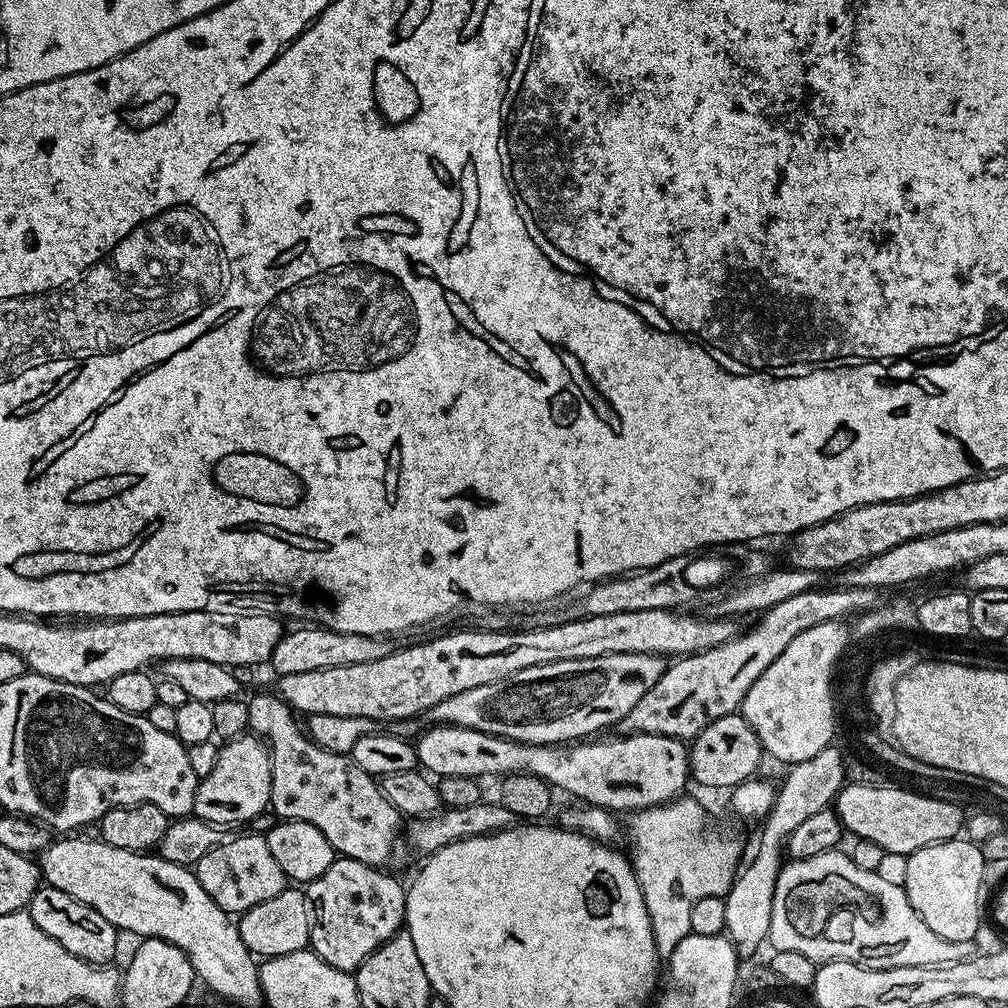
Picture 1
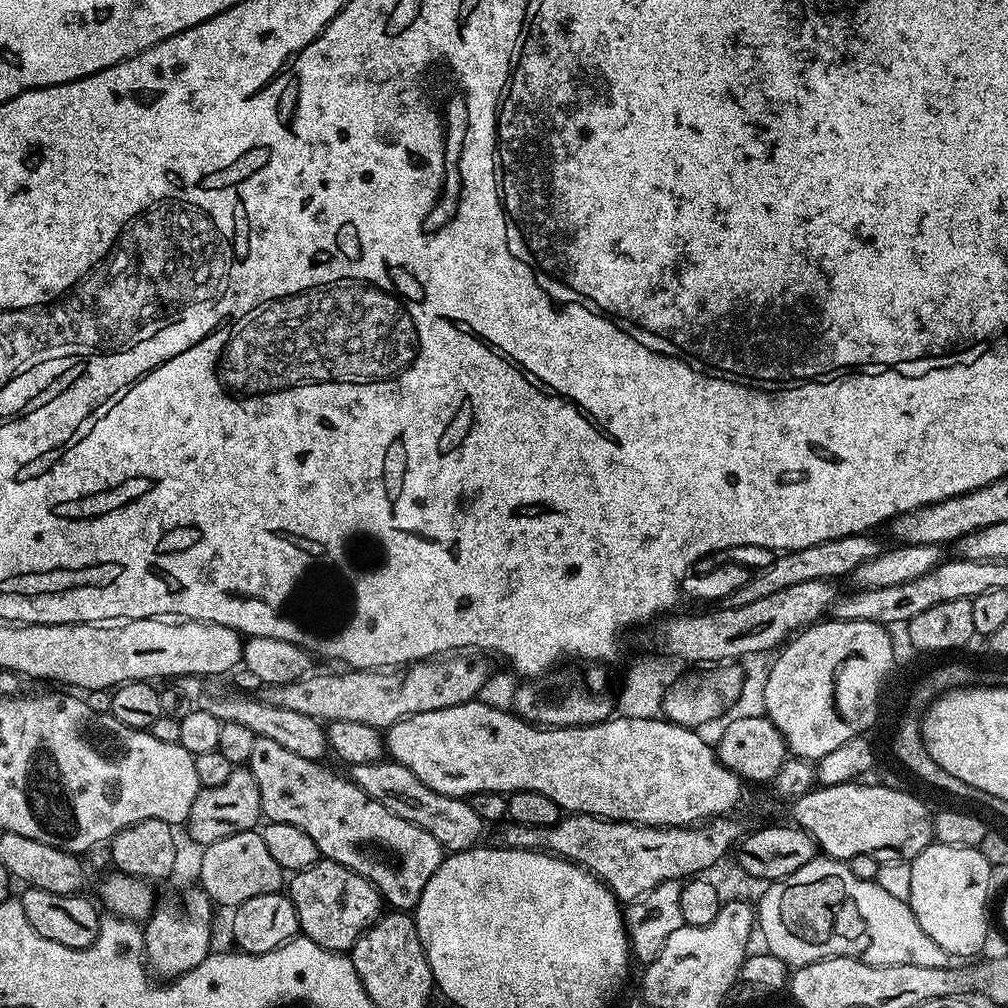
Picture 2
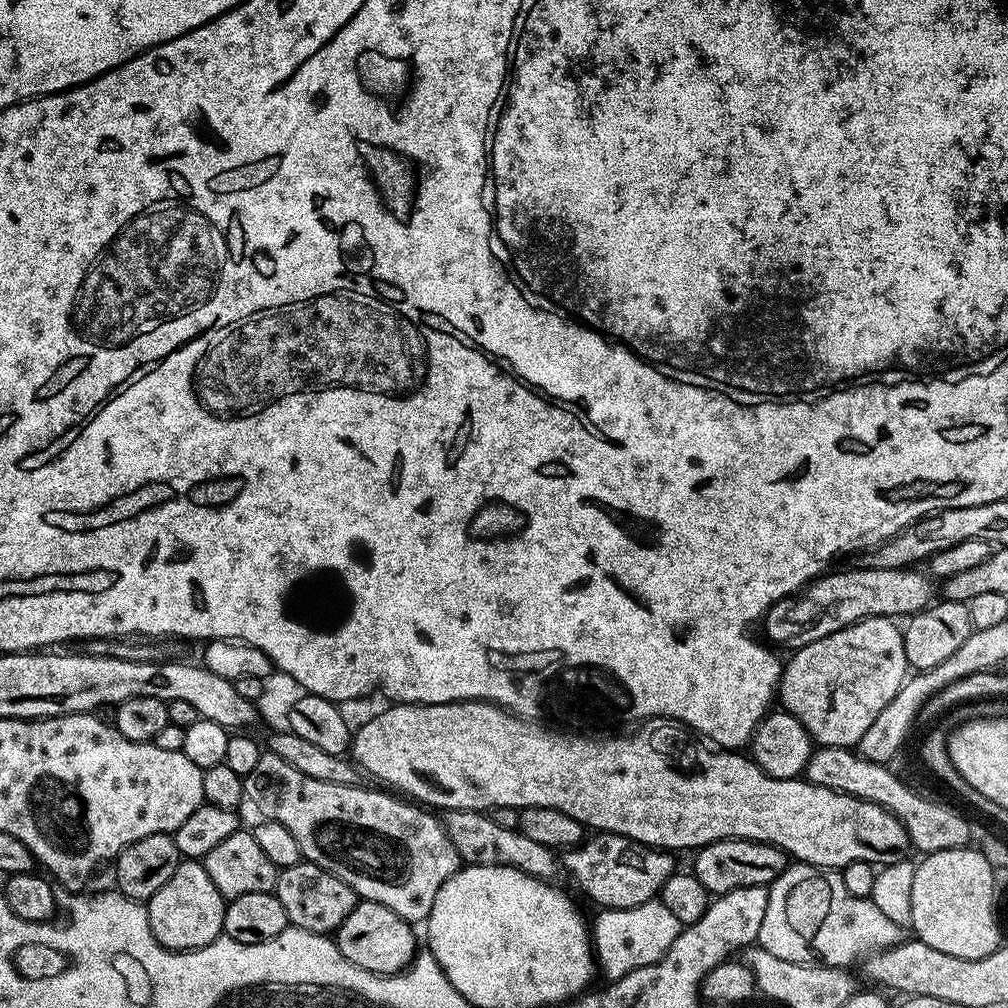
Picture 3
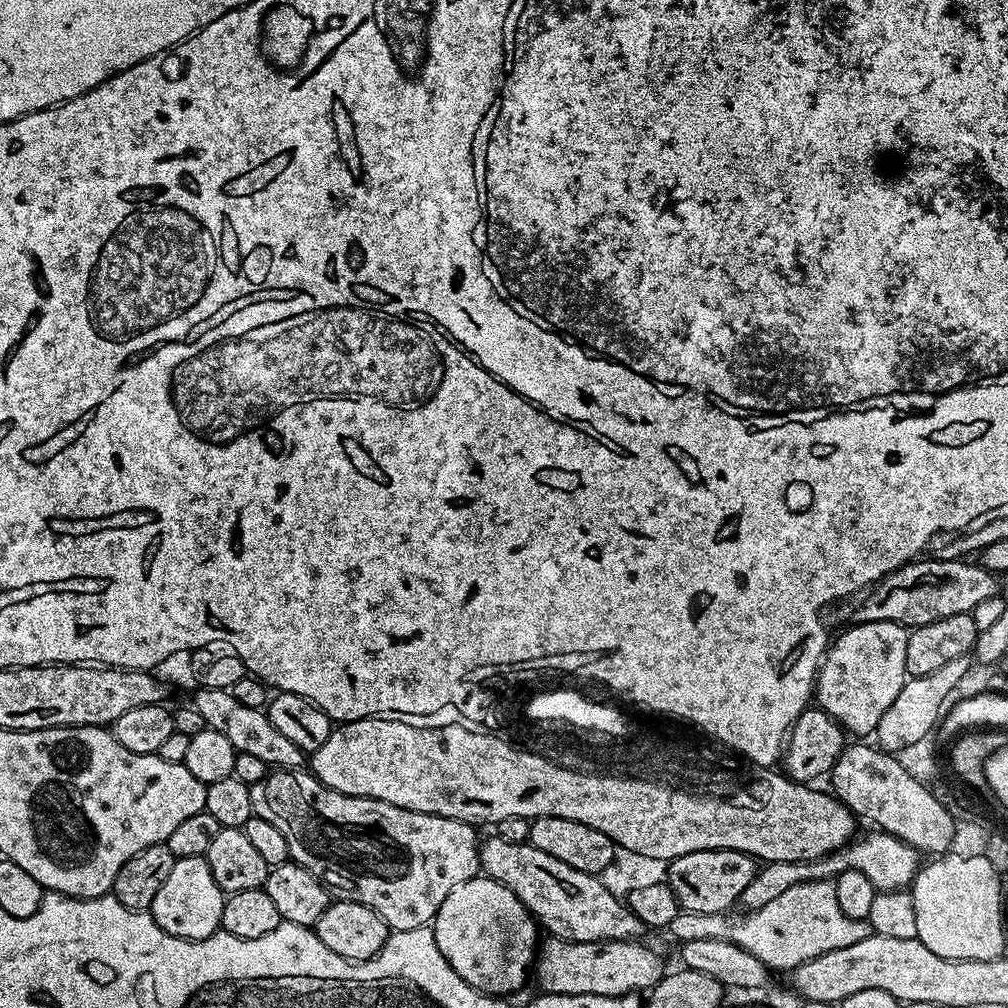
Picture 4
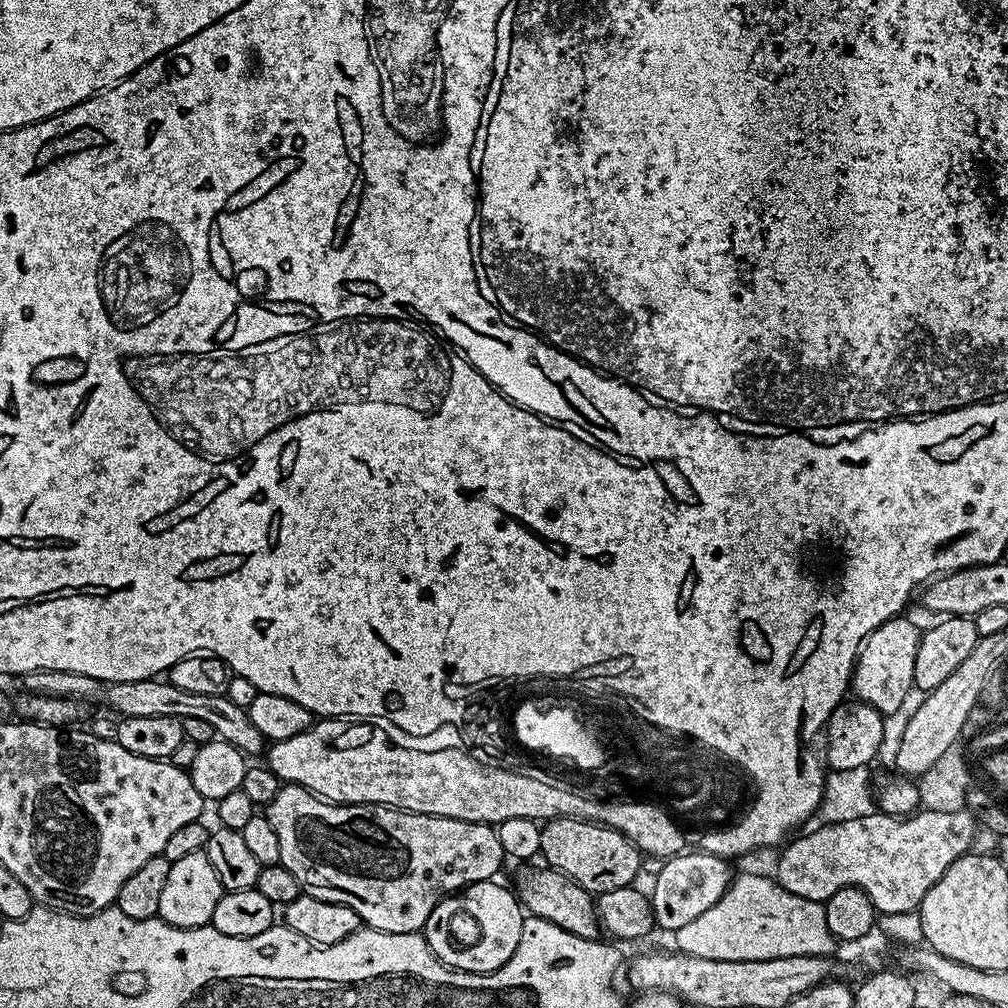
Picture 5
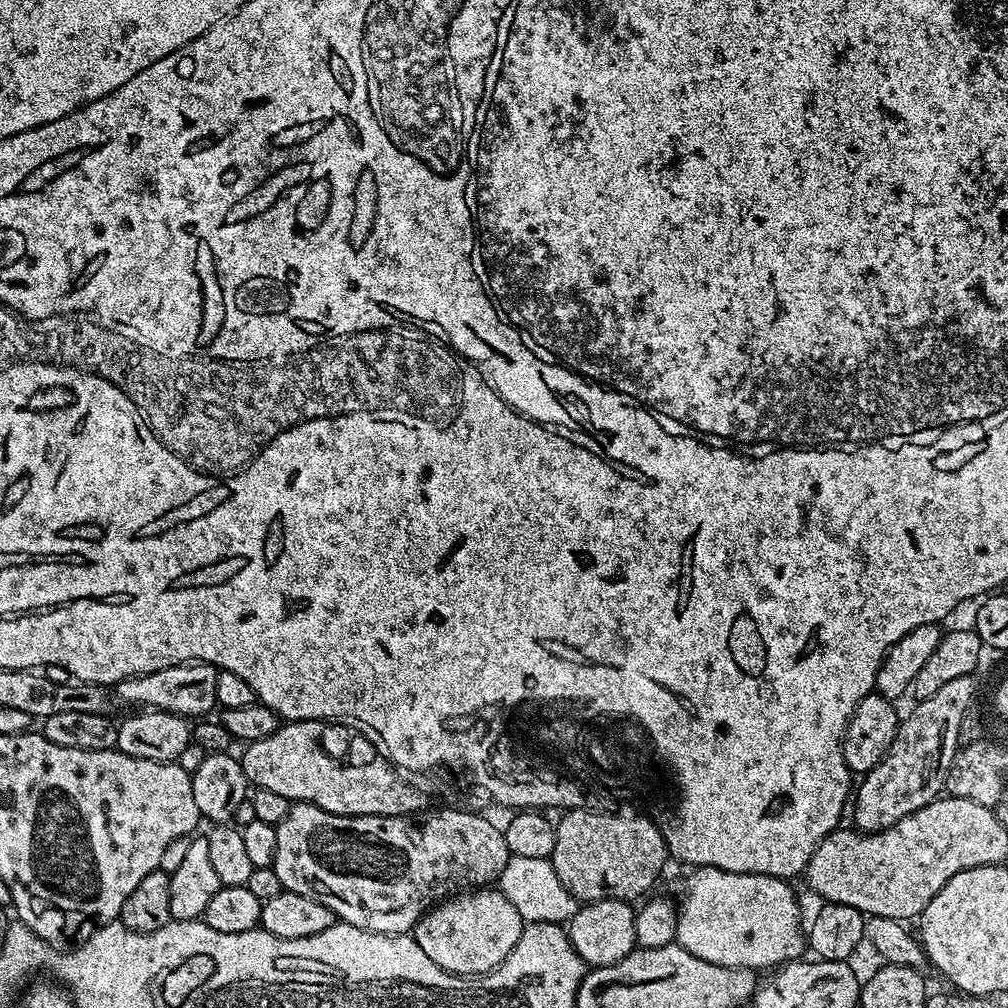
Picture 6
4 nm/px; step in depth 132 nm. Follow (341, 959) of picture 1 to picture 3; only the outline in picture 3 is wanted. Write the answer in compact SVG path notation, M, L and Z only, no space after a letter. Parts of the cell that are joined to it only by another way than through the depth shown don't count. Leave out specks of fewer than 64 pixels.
M307 862L279 869L274 894L278 902L282 902L282 910L286 910L291 927L321 934L335 933L342 926L346 914L350 914L358 903L356 891L346 886L342 878L322 870L322 866Z

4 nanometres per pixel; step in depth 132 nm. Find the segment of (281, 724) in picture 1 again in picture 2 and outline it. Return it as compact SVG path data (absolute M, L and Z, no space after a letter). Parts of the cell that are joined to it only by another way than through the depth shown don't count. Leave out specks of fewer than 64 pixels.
M254 738L254 747L246 765L249 772L254 774L254 782L258 782L258 798L260 811L265 821L274 824L289 824L298 826L310 838L314 838L314 846L318 846L321 857L333 860L358 874L362 874L380 892L385 901L388 900L393 909L415 909L420 900L426 882L438 870L438 866L446 855L440 847L438 838L426 834L422 826L414 826L414 822L406 822L406 818L398 818L386 806L374 802L362 791L356 783L349 780L347 775L327 768L327 763L318 760L307 760L299 754L293 754L271 738Z

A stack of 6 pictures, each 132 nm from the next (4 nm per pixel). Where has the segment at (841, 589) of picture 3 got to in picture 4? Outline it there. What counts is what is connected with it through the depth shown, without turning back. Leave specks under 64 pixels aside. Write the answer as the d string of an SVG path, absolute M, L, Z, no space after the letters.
M917 558L910 564L903 564L898 570L894 570L876 581L867 595L863 597L865 600L857 606L855 623L894 622L903 624L905 628L911 630L918 626L926 626L926 622L938 622L938 618L950 618L950 614L972 613L974 606L978 606L978 602L986 602L986 598L994 598L1001 591L1000 584L996 581L999 580L997 573L986 570L978 562L969 562L967 559L924 559Z

